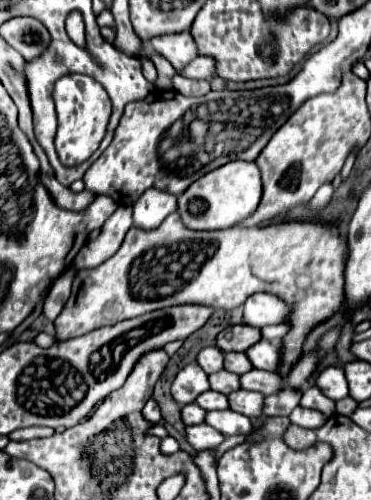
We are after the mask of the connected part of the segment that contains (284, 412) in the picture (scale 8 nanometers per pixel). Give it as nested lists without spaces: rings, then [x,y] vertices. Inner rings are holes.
[[[284,383],[284,389],[280,389],[280,393],[266,397],[264,417],[288,417],[292,409],[298,407],[300,397],[302,397],[300,389],[292,389],[290,385]]]

